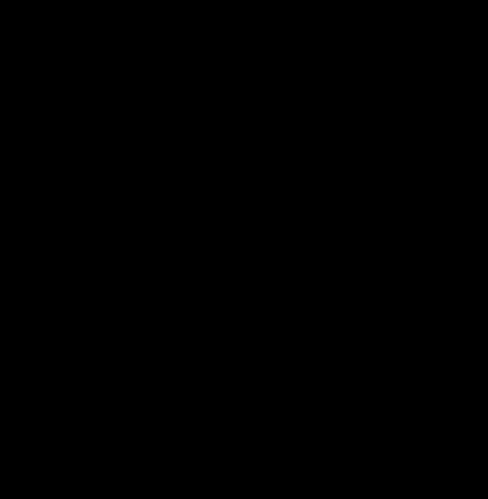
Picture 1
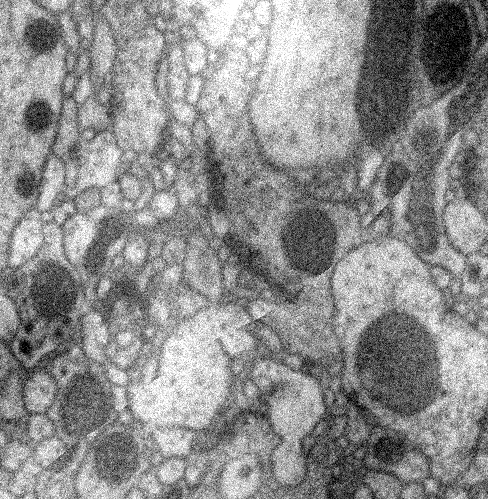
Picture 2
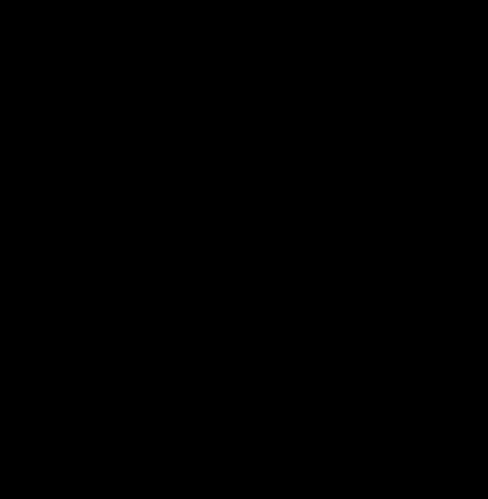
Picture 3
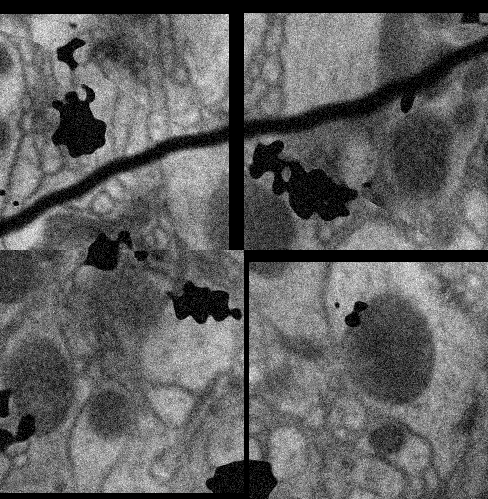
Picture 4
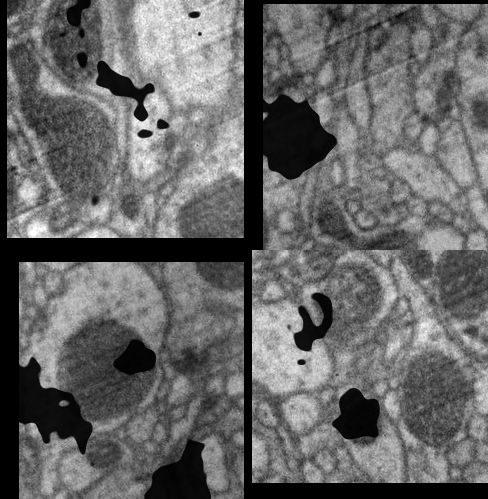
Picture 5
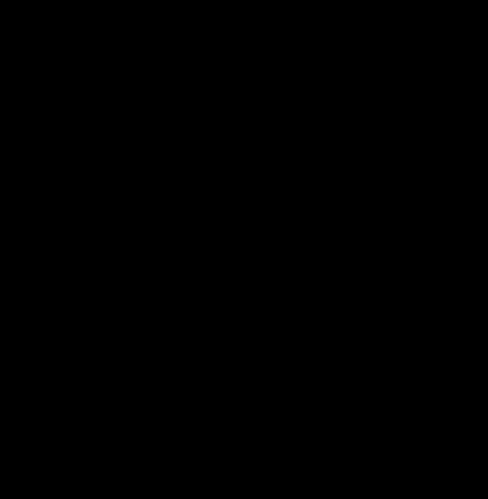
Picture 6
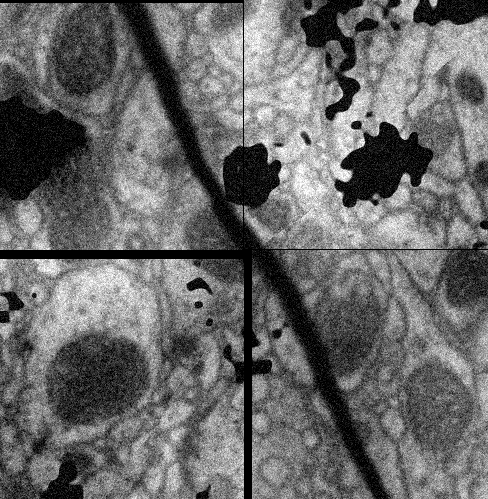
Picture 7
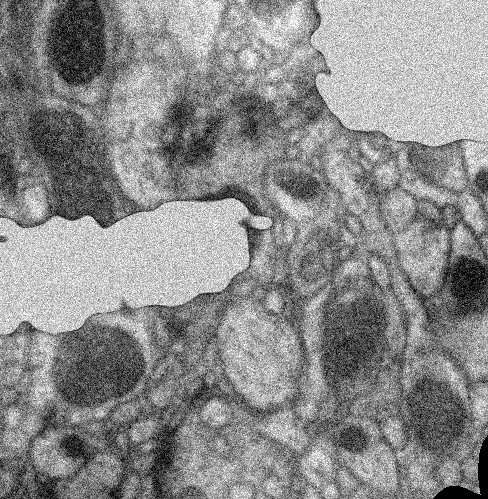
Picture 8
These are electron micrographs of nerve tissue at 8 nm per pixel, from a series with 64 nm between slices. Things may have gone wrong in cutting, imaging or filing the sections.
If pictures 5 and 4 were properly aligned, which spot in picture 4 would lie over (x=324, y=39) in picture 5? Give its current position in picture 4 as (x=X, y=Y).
(x=189, y=72)

